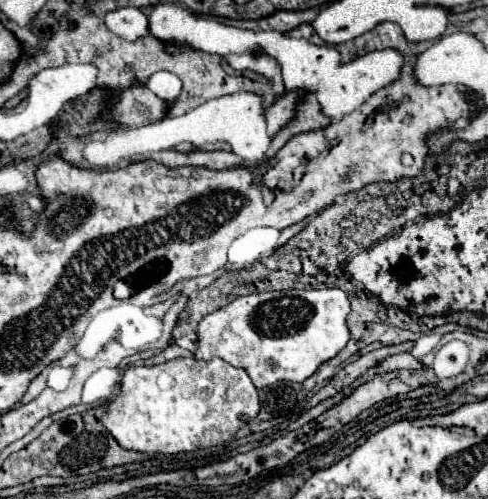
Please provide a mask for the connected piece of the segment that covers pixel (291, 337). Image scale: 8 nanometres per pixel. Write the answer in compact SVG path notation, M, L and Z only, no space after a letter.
M336 287L312 291L266 291L236 297L200 321L196 331L196 357L204 361L220 357L230 365L244 369L256 389L276 381L302 383L320 363L332 359L348 343L348 313L348 295Z

